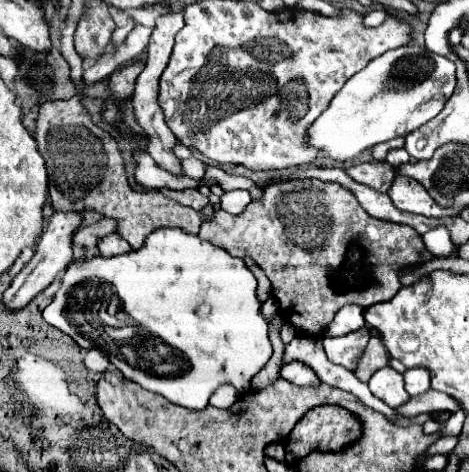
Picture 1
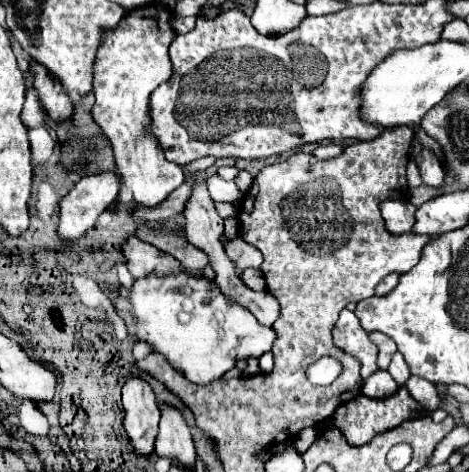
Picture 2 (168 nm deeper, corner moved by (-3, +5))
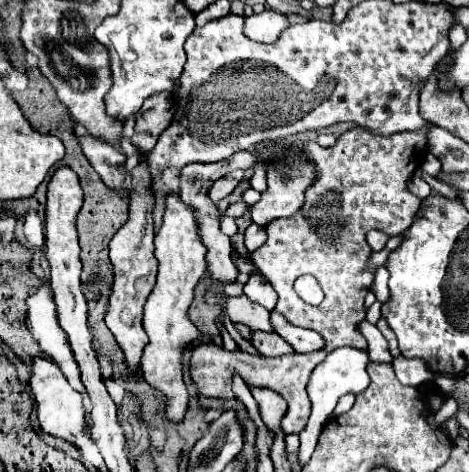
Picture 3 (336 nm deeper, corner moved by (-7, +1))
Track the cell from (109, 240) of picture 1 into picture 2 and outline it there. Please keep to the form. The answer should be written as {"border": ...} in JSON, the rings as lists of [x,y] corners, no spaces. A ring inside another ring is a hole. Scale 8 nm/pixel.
{"border":[[[129,236],[121,244],[121,254],[125,258],[125,268],[129,270],[129,274],[133,278],[137,278],[139,274],[145,274],[145,272],[165,274],[167,270],[175,270],[181,266],[173,256],[163,254],[155,246],[141,242],[135,236]]]}

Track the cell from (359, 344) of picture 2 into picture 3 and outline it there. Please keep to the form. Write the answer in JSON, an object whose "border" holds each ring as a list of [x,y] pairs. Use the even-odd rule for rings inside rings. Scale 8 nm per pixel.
{"border":[[[367,320],[359,324],[359,330],[363,332],[363,336],[367,338],[367,344],[369,344],[369,358],[375,360],[375,362],[391,362],[393,356],[389,352],[389,346],[387,346],[387,340],[383,338],[383,334],[373,326],[369,324]]]}

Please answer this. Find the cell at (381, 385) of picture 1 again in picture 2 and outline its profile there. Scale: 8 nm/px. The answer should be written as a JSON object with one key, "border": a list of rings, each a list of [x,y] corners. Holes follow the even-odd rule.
{"border":[[[375,370],[365,382],[363,382],[363,394],[367,398],[389,398],[393,394],[397,394],[399,384],[391,378],[391,374],[387,370]]]}

